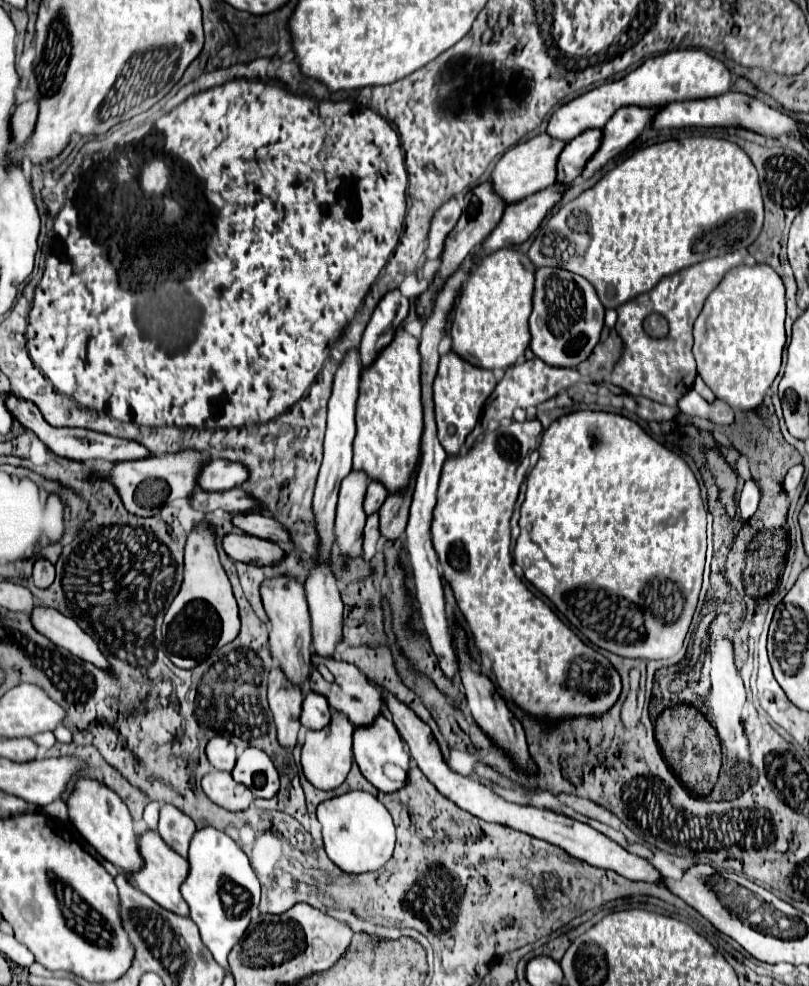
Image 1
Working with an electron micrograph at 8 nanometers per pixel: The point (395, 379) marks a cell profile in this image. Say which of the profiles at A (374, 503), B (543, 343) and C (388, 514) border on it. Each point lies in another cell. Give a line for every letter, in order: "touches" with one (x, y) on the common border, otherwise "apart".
A: touches (381, 485)
B: apart
C: touches (401, 491)

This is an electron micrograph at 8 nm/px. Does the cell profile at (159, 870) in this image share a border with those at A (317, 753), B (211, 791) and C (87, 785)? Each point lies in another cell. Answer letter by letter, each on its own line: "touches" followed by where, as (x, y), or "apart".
A: apart
B: apart
C: touches (141, 855)

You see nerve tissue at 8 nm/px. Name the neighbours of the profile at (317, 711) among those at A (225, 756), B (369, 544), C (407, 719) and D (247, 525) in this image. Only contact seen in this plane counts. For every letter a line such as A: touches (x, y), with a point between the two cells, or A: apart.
A: apart
B: apart
C: apart
D: apart

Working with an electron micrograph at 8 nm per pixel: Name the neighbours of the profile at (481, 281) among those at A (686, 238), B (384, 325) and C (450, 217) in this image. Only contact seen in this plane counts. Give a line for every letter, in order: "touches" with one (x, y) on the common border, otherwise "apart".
A: touches (532, 262)
B: apart
C: apart

